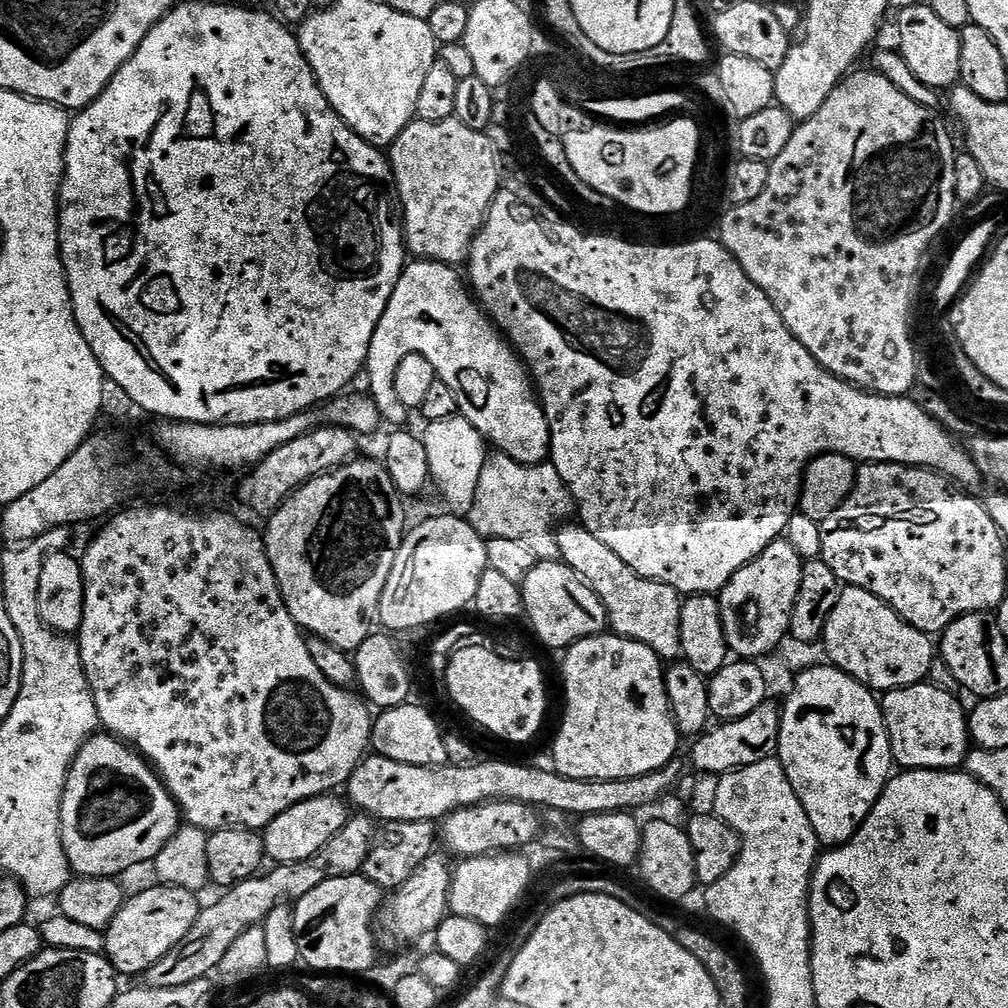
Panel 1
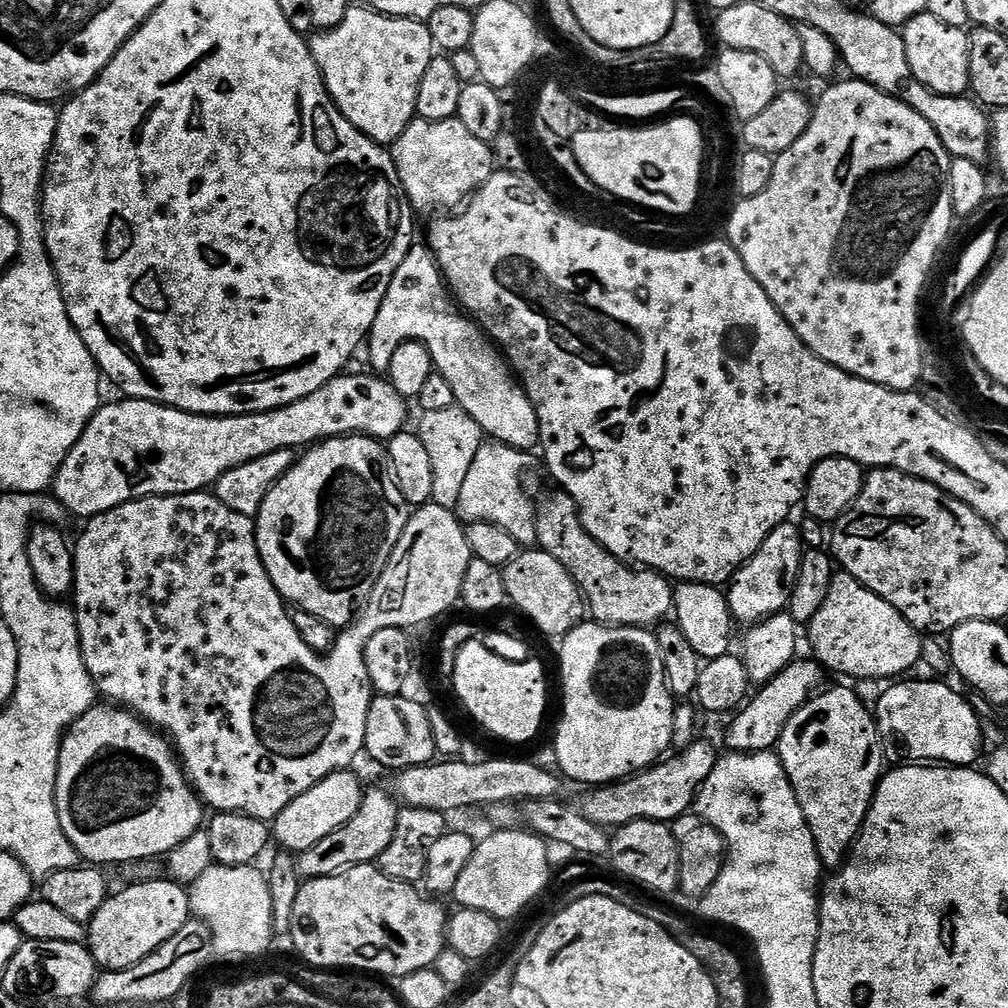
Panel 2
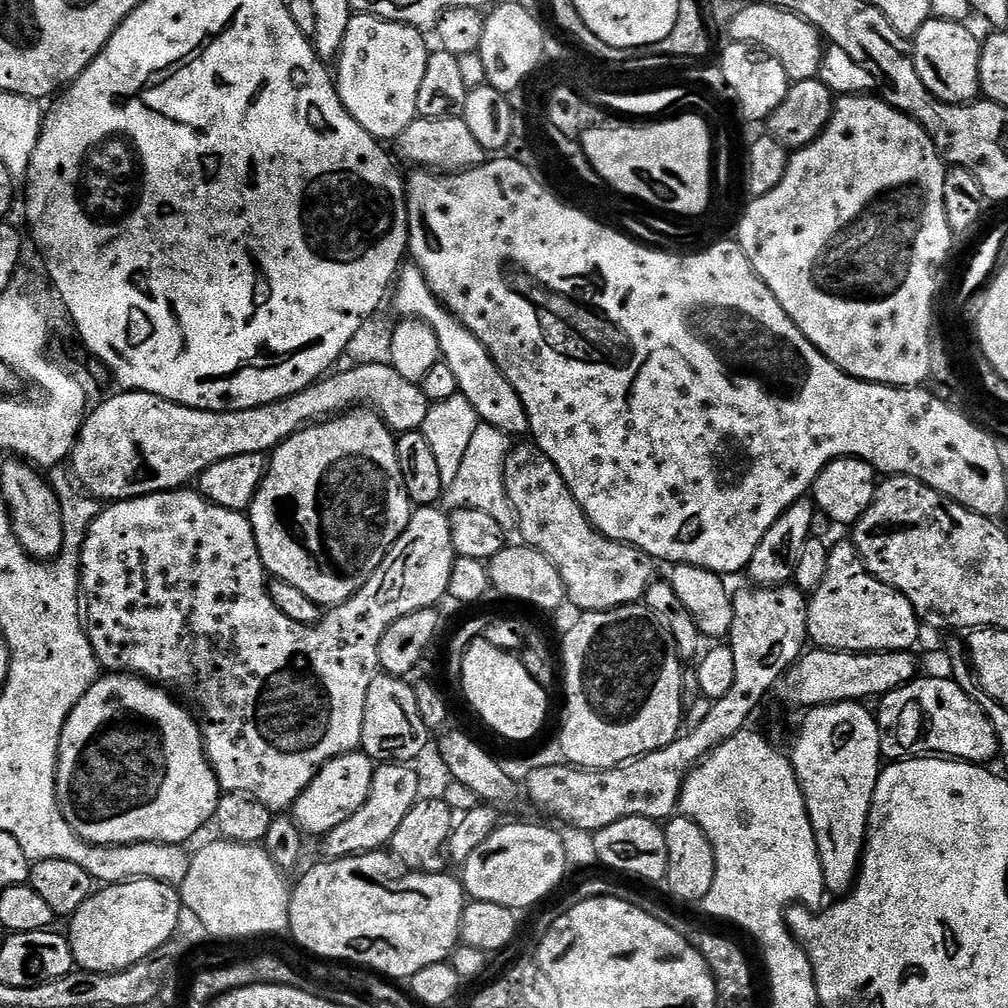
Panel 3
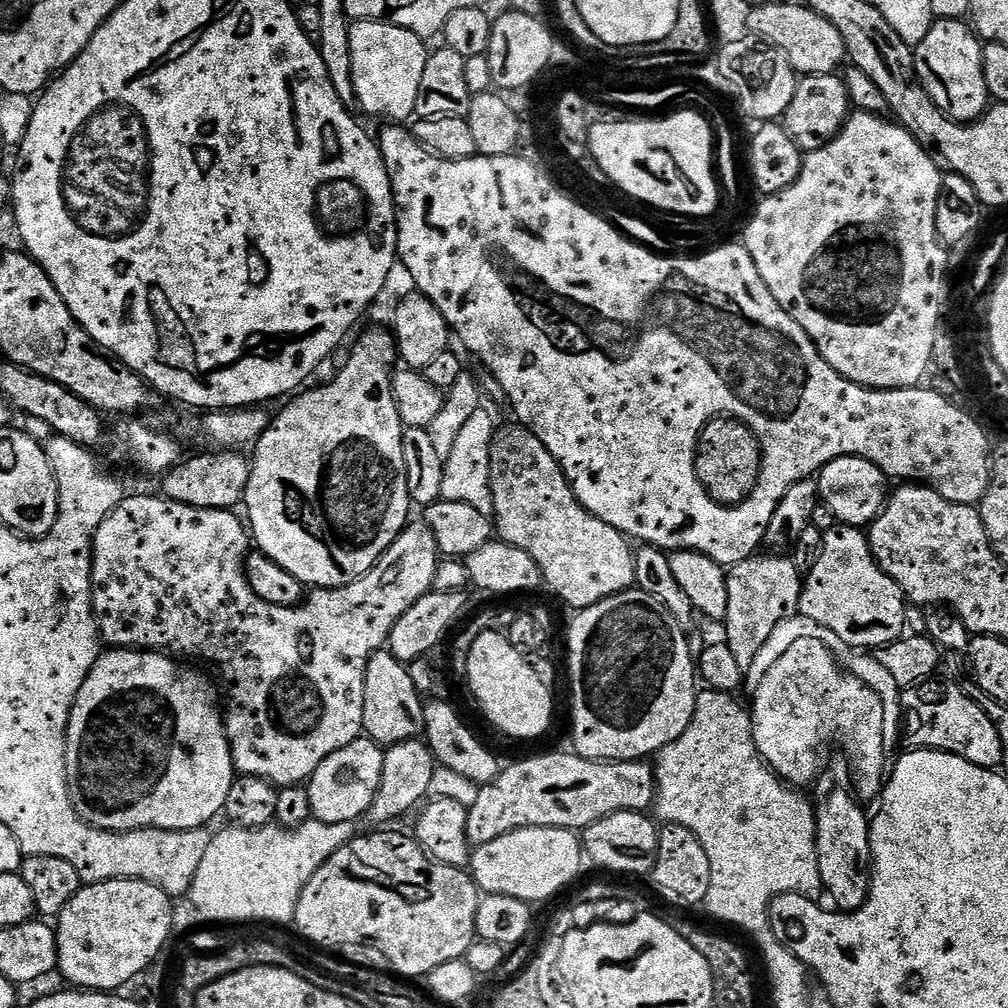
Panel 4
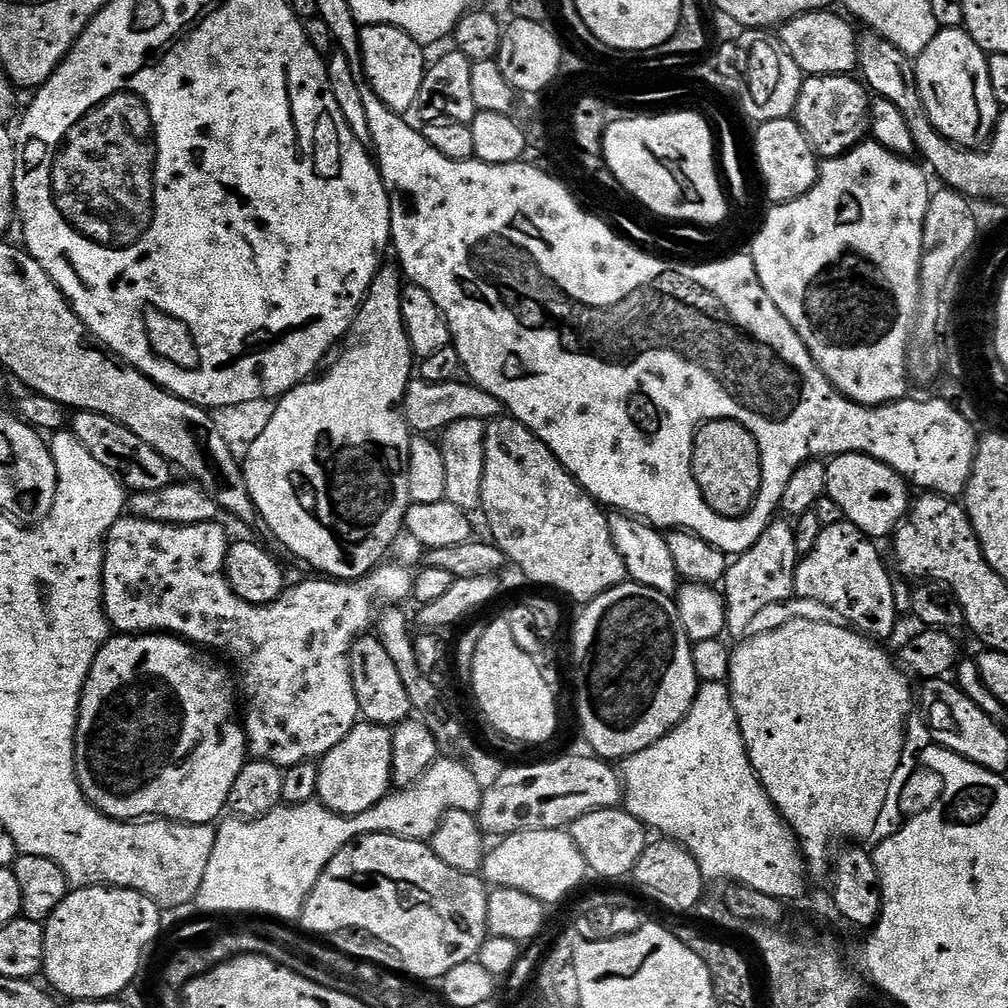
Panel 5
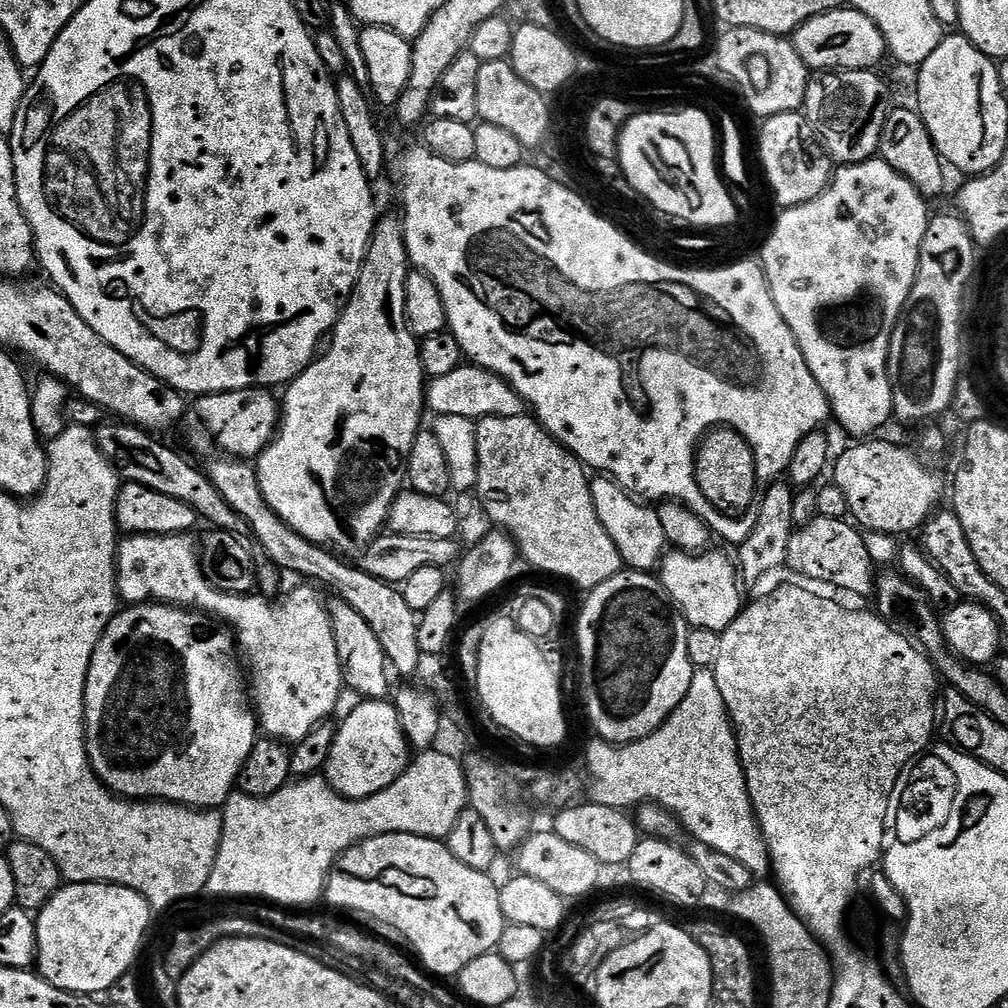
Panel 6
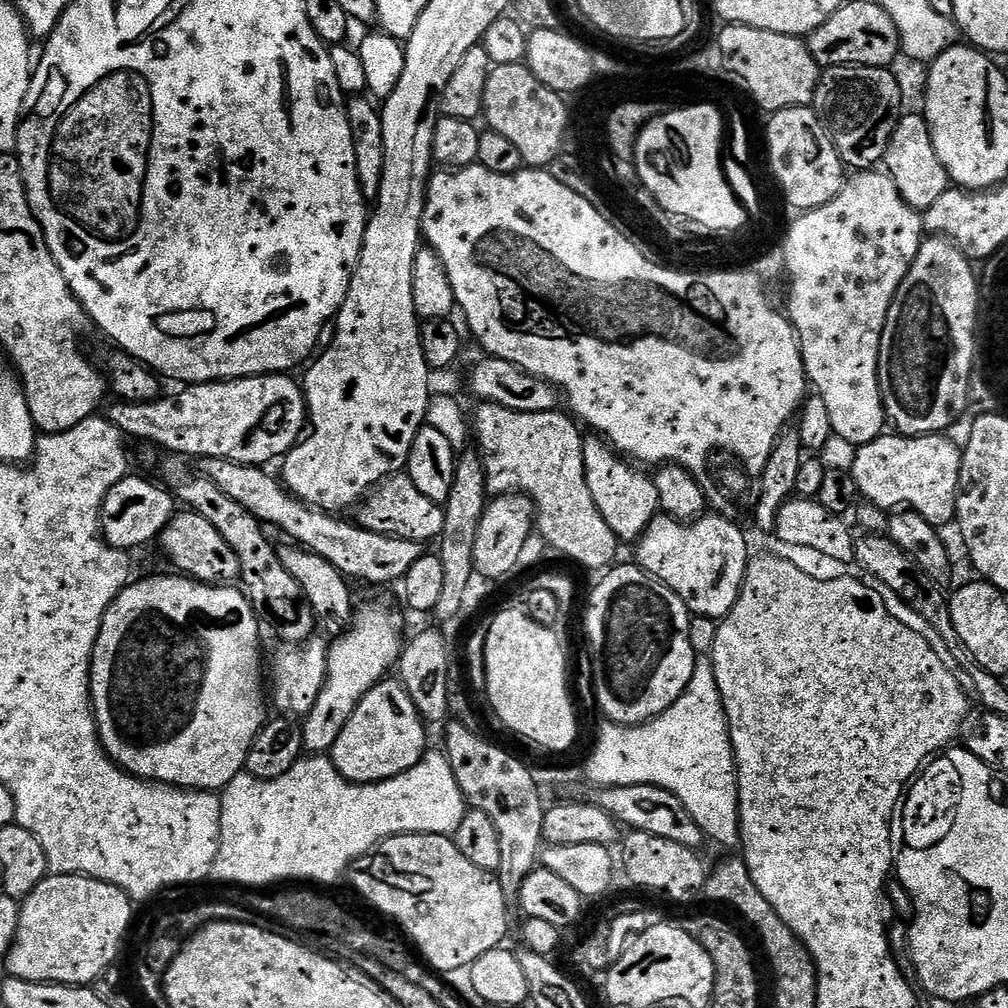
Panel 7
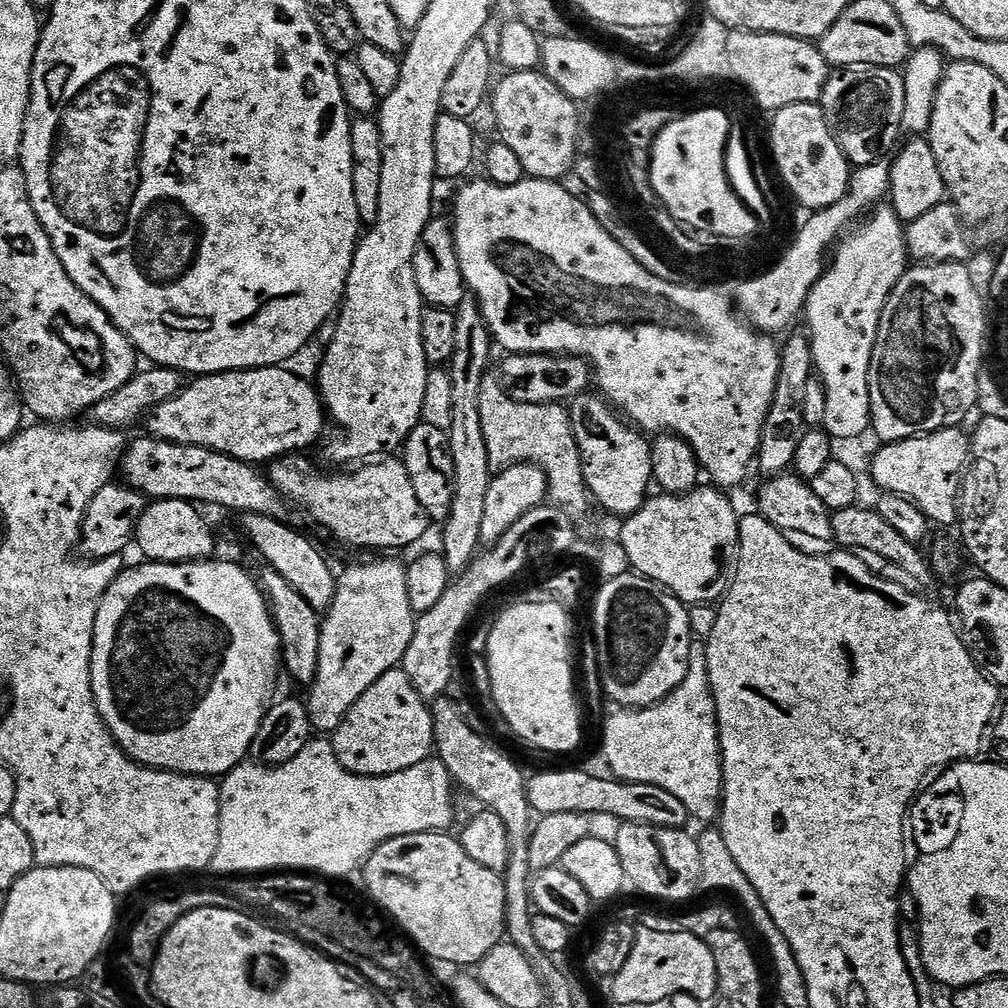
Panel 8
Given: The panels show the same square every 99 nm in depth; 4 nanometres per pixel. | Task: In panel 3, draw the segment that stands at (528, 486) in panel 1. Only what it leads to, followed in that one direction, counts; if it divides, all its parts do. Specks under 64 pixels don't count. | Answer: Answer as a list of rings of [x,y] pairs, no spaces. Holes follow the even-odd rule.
[[[483,422],[479,424],[462,458],[458,478],[454,478],[454,482],[444,489],[443,507],[448,510],[482,510],[490,514],[490,518],[494,518],[494,522],[498,522],[505,530],[511,529],[516,524],[516,514],[512,511],[512,503],[509,502],[504,489],[504,463],[513,447],[513,441],[507,433],[494,425]]]

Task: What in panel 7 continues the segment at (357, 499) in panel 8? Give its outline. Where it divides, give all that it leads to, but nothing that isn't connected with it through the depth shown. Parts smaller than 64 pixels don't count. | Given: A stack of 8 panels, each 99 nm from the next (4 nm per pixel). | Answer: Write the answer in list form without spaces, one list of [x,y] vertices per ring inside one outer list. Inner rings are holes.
[[[407,474],[390,476],[384,483],[377,484],[359,505],[358,511],[360,511],[358,523],[361,528],[374,534],[413,540],[419,544],[429,542],[428,540],[439,541],[444,525],[443,507],[430,502],[430,498],[426,498],[426,494],[422,494],[418,486],[414,486],[414,482]]]

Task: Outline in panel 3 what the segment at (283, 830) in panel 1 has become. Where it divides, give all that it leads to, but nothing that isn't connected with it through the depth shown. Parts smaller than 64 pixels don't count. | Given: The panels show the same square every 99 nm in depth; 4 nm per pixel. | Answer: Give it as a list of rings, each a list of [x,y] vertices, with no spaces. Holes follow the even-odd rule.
[[[363,750],[347,752],[330,762],[326,762],[320,767],[320,772],[310,782],[310,786],[304,792],[301,792],[294,805],[294,819],[300,826],[300,831],[309,837],[317,836],[323,838],[327,836],[334,826],[342,826],[346,818],[350,818],[366,802],[370,794],[370,786],[374,778],[374,761]]]

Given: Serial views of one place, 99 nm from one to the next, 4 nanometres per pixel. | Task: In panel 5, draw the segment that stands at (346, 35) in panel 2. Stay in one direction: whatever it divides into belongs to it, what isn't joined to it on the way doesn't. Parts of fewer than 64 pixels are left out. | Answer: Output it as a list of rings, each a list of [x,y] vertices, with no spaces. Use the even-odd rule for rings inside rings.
[[[369,24],[360,29],[360,49],[364,59],[364,80],[386,102],[391,112],[408,114],[416,108],[418,90],[426,67],[425,49],[410,34],[389,24]]]

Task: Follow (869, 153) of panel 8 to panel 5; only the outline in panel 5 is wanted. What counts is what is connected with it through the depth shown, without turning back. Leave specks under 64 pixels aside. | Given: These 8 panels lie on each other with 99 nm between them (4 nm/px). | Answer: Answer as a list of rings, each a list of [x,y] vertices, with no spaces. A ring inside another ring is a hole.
[[[855,75],[808,76],[798,94],[794,119],[806,134],[806,138],[812,144],[812,149],[816,152],[817,157],[831,158],[840,156],[843,152],[849,152],[851,148],[857,148],[859,144],[865,143],[869,139],[873,103],[874,100],[869,89]]]

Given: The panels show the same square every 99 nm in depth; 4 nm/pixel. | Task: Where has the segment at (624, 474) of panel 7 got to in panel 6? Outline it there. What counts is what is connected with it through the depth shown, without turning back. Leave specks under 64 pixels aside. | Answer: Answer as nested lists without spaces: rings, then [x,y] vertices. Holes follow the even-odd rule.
[[[596,478],[591,481],[594,510],[598,510],[598,522],[606,526],[610,542],[618,546],[620,559],[631,571],[651,573],[659,569],[666,555],[668,539],[662,534],[662,522],[656,508],[641,502],[622,485],[611,478]]]

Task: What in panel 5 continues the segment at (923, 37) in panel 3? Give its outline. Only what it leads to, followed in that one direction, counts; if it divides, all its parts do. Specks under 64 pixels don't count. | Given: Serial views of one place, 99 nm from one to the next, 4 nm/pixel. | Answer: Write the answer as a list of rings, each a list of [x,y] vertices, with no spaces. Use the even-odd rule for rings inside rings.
[[[959,27],[939,29],[930,46],[926,46],[926,50],[922,50],[922,54],[914,60],[916,85],[930,122],[947,140],[960,148],[983,149],[996,131],[996,122],[1002,109],[994,98],[994,89],[990,87],[988,57],[989,53],[980,49],[971,34],[963,27]]]

